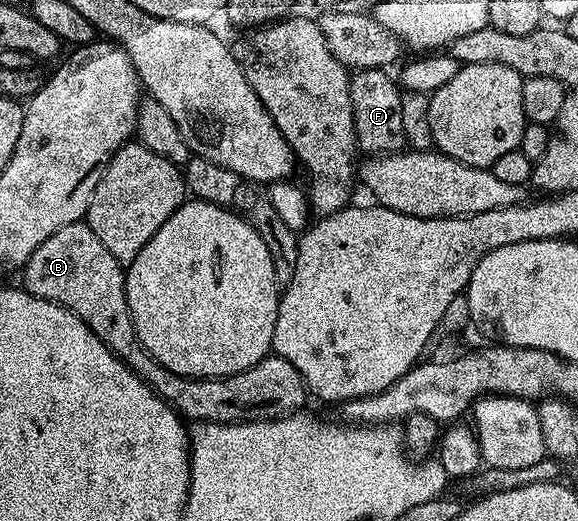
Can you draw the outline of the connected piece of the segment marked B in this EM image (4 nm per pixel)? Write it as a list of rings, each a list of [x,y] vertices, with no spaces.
[[[84,220],[71,223],[67,227],[59,227],[59,231],[51,235],[51,239],[39,243],[39,247],[35,247],[32,255],[25,260],[23,272],[23,287],[27,292],[35,294],[39,299],[56,301],[63,308],[71,310],[76,317],[83,319],[83,323],[91,327],[93,334],[111,352],[122,358],[178,415],[190,422],[218,421],[224,425],[232,425],[234,421],[263,421],[274,417],[287,417],[304,406],[301,405],[305,397],[307,398],[304,379],[299,375],[299,371],[295,371],[295,367],[291,367],[291,363],[287,363],[287,359],[276,355],[265,357],[247,371],[239,371],[226,377],[184,377],[175,371],[167,371],[167,367],[163,367],[146,349],[141,348],[137,339],[131,311],[127,307],[125,269],[122,262],[117,261],[115,255],[111,255],[111,251],[103,247],[103,243],[99,243],[99,235],[95,235],[95,231],[91,231],[91,227]]]

